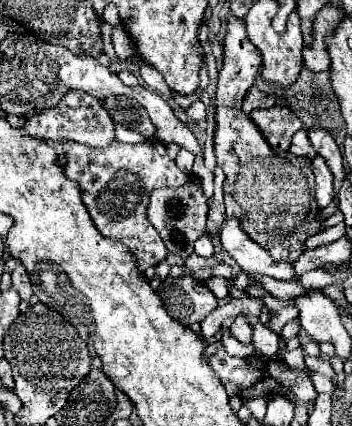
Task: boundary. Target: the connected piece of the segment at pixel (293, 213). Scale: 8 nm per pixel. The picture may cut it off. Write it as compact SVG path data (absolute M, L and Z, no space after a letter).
M228 16L228 32L224 36L224 60L222 68L218 72L218 90L216 90L216 134L214 134L214 154L218 160L218 166L224 170L224 204L226 204L226 218L238 218L246 234L258 242L262 248L270 250L270 256L274 260L294 262L302 252L306 238L310 234L320 232L320 220L318 220L318 206L314 200L314 174L310 168L308 158L298 158L290 152L286 154L274 154L274 150L266 144L264 136L258 132L254 122L242 112L242 100L248 92L248 88L254 84L254 78L262 66L262 54L258 48L250 42L246 34L244 20L236 16Z

